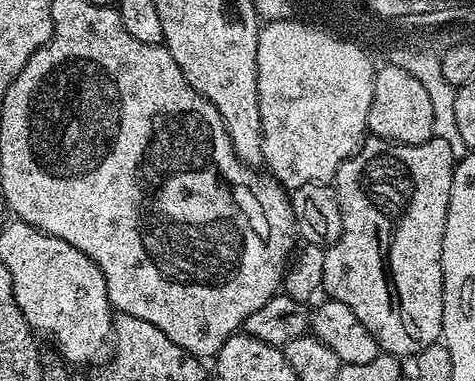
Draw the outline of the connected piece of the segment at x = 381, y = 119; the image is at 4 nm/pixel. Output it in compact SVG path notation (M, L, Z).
M394 65L380 66L373 81L373 101L369 105L367 118L368 132L374 138L384 139L390 143L401 145L421 145L429 141L435 134L433 129L433 100L425 85L413 77L413 73L405 73L405 69Z

